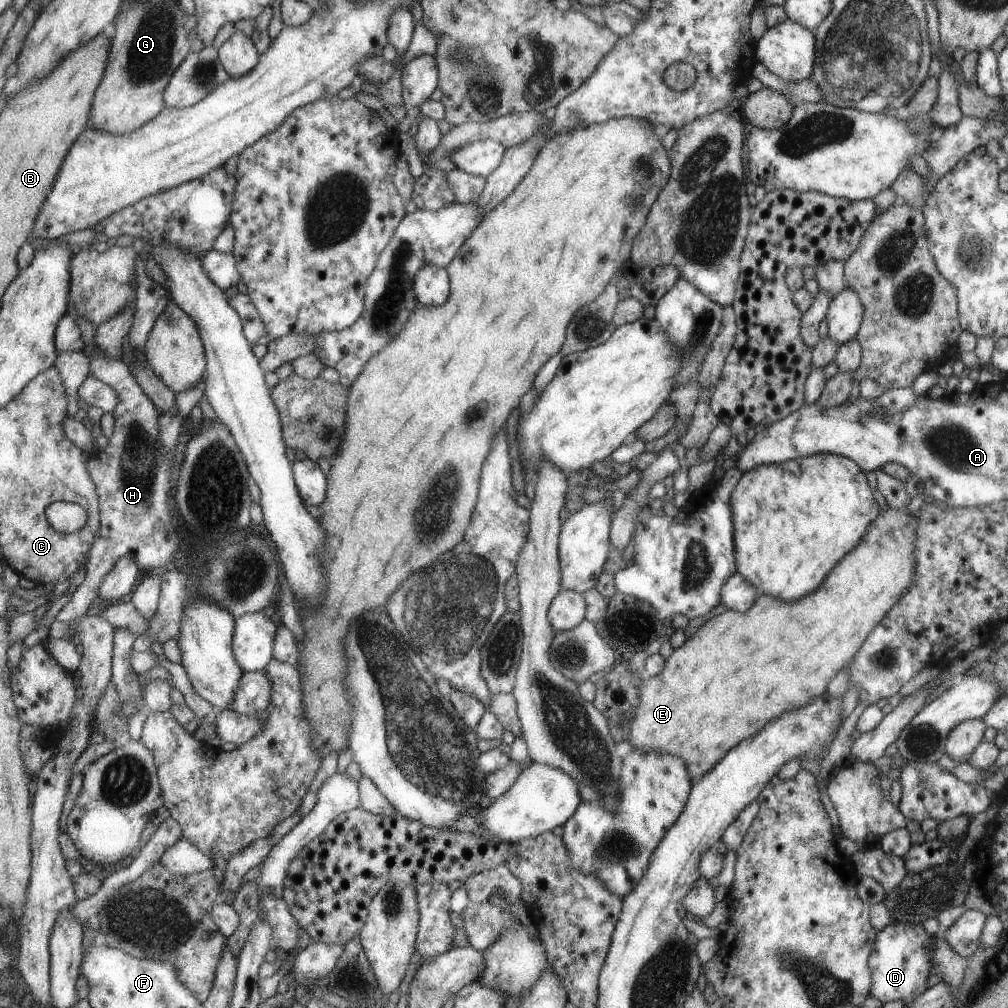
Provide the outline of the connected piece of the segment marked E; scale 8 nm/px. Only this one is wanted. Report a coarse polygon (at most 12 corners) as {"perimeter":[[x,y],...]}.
{"perimeter":[[883,505],[807,596],[709,618],[643,677],[633,749],[712,771],[806,706],[912,584]]}

